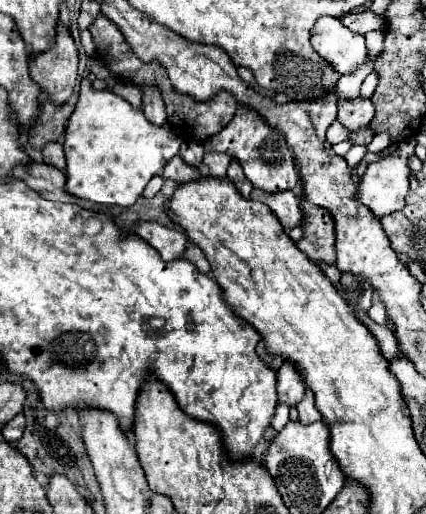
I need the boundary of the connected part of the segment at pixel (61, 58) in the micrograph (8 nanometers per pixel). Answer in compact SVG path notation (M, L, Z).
M58 21L56 43L38 55L30 55L30 77L50 95L56 105L62 105L74 93L78 81L78 51L70 31Z

